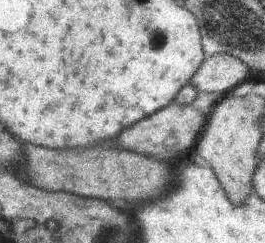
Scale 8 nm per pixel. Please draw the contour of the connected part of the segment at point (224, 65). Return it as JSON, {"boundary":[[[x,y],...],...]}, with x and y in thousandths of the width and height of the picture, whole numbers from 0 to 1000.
{"boundary":[[[853,218],[804,222],[777,239],[721,321],[717,346],[743,379],[860,387],[928,333],[940,288],[902,239]]]}

